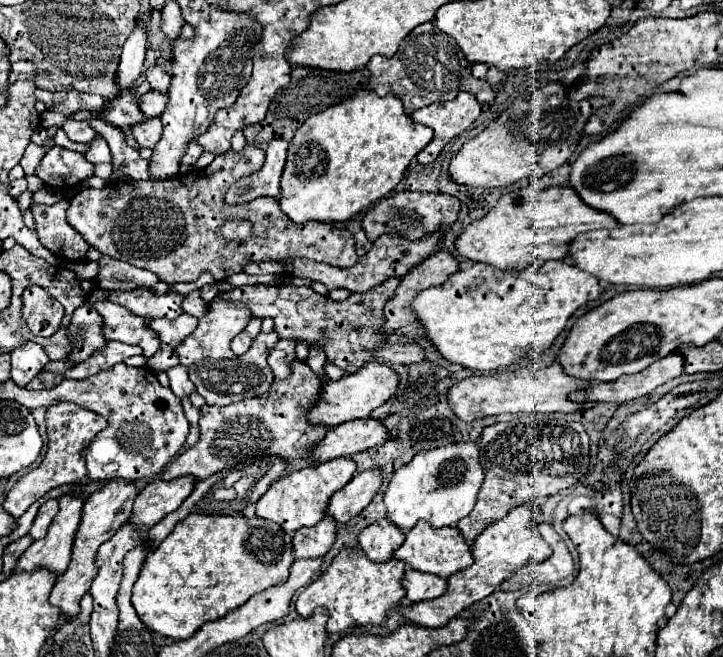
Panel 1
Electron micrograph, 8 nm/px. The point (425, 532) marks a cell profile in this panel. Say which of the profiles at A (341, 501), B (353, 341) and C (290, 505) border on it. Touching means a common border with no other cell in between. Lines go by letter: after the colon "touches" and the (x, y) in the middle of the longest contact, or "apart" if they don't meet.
A: apart
B: apart
C: apart

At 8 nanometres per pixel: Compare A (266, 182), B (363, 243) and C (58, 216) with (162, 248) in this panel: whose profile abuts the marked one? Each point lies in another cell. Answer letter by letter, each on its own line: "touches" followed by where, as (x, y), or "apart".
A: touches (243, 176)
B: touches (355, 246)
C: touches (74, 227)

